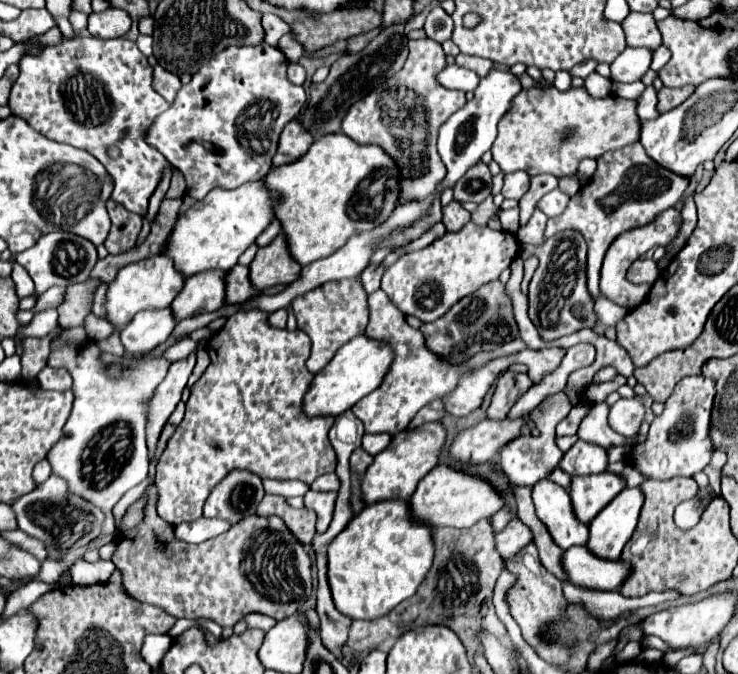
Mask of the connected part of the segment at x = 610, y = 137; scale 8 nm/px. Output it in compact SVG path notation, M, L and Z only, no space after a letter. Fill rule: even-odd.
M524 88L514 98L514 108L500 122L490 152L492 160L504 174L524 170L530 176L542 172L562 178L574 174L580 160L600 158L608 150L638 142L638 138L640 118L634 100L624 100L614 94L596 100L586 92L586 88L570 88L568 92L556 88Z

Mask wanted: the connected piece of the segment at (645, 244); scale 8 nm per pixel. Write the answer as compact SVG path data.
M668 208L664 210L662 214L658 214L654 218L654 222L646 224L646 226L640 226L640 228L634 228L634 230L626 230L626 234L618 236L608 252L606 252L606 258L602 262L602 272L600 272L600 292L612 300L614 304L618 306L624 306L628 310L632 310L636 304L640 304L646 296L648 296L648 290L650 290L650 284L632 284L626 280L626 270L630 268L630 264L634 260L638 260L644 252L648 252L652 246L662 246L666 248L670 243L670 240L678 234L678 228L680 228L680 210L676 208Z

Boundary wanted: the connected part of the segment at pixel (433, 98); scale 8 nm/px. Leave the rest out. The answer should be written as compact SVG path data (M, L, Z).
M430 38L426 40L410 40L410 54L406 64L402 66L402 70L398 74L394 74L392 78L388 78L382 86L378 86L378 90L372 90L366 98L354 102L354 106L350 106L348 114L342 120L342 132L346 136L350 136L354 142L358 144L380 144L398 164L400 172L402 172L402 198L400 202L404 202L406 198L424 198L430 192L434 192L434 188L438 186L438 182L446 176L446 168L442 166L442 160L436 152L436 138L438 138L438 128L454 114L458 112L464 104L466 104L466 96L460 90L446 90L436 82L436 74L446 66L446 54L442 50L442 46Z

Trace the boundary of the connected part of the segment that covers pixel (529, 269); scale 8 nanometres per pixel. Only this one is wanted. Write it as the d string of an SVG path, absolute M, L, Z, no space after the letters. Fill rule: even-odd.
M530 256L530 258L524 260L524 280L522 280L522 292L524 294L528 292L528 284L530 284L530 278L532 278L536 266L538 266L538 258L536 256Z

